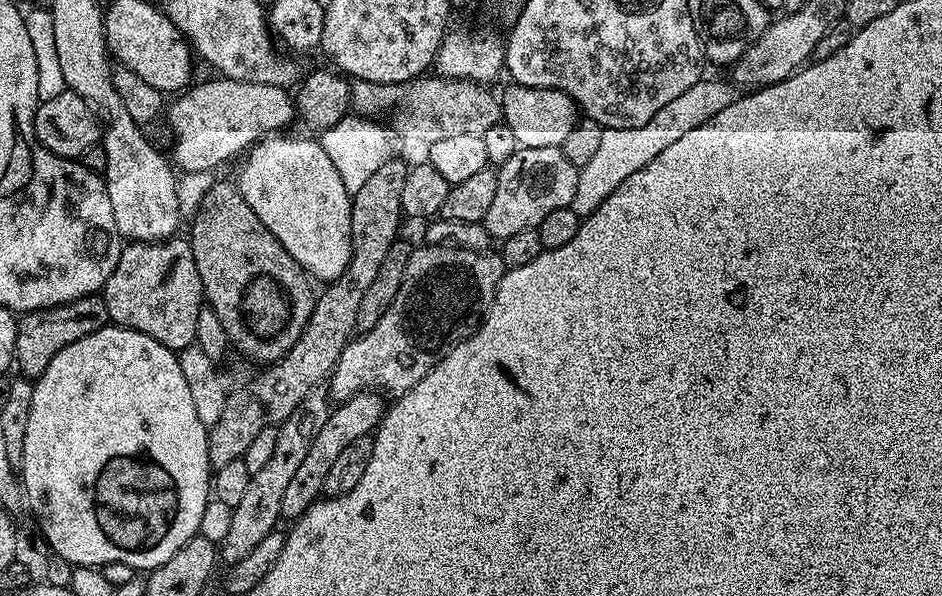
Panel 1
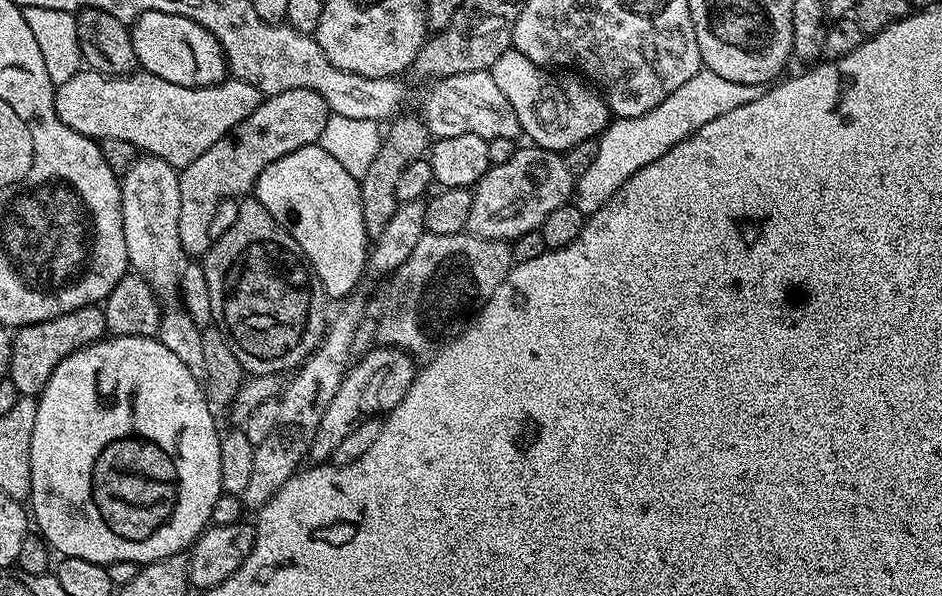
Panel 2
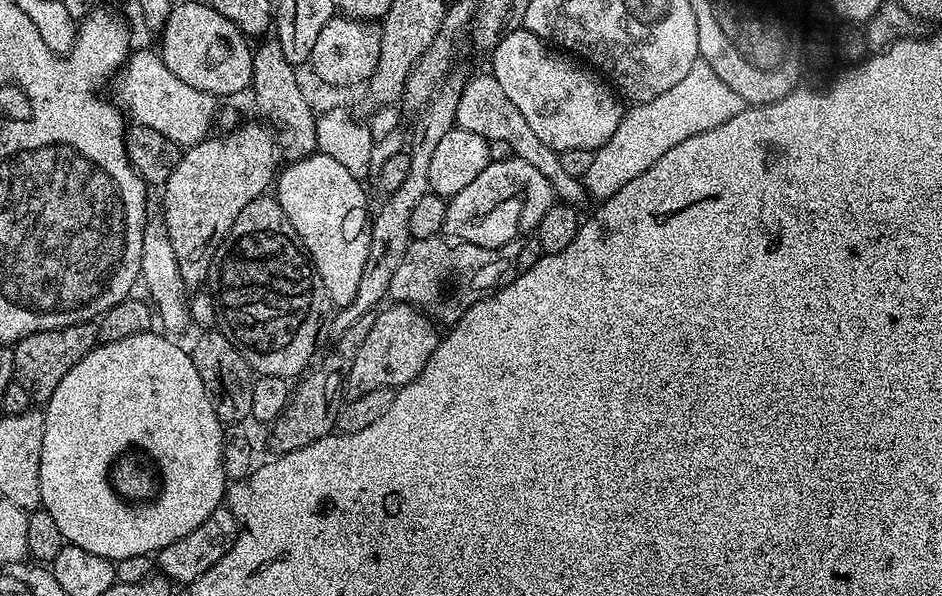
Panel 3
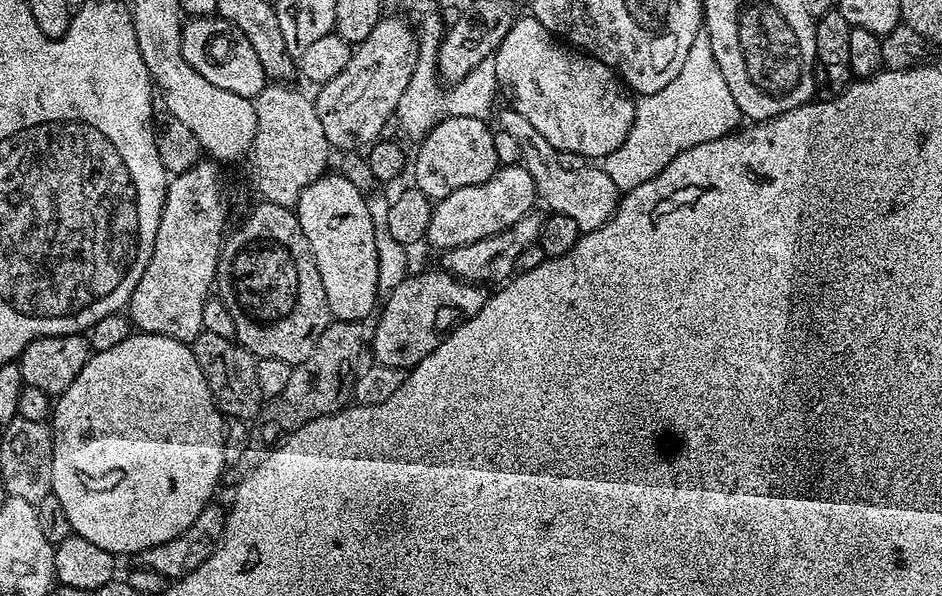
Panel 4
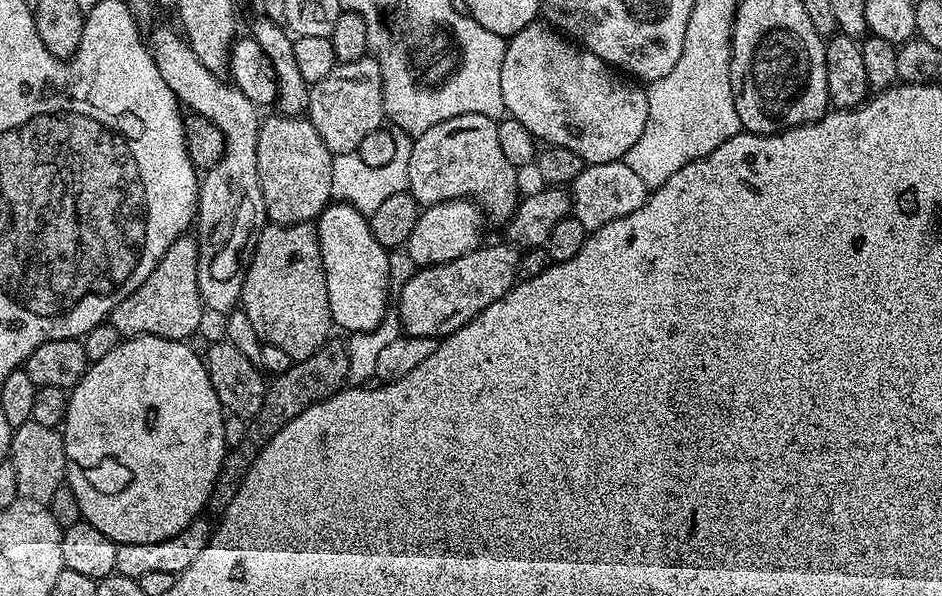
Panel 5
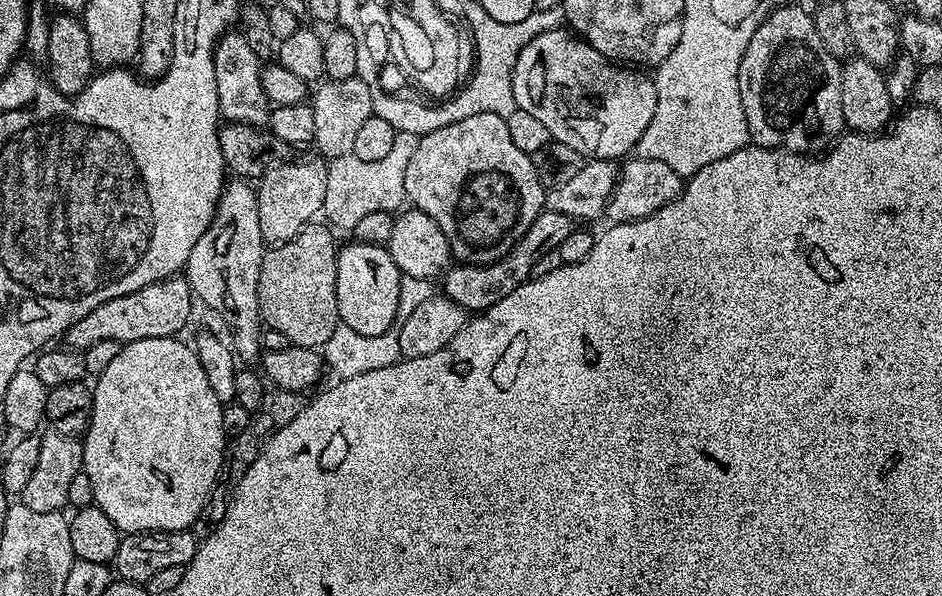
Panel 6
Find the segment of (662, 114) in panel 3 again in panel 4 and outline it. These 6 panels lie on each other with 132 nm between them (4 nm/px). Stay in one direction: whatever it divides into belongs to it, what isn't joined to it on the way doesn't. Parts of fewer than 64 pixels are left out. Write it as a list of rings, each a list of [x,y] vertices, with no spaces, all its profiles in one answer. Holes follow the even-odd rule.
[[[701,34],[690,42],[686,62],[682,62],[682,70],[674,74],[674,79],[662,86],[662,90],[654,90],[654,94],[646,94],[636,100],[634,122],[630,126],[630,134],[626,134],[626,142],[603,157],[602,167],[621,193],[629,192],[642,186],[642,182],[650,182],[654,174],[662,174],[662,170],[666,170],[682,150],[702,146],[702,142],[714,142],[714,138],[737,131],[741,120],[734,94],[730,94],[726,78],[722,78],[722,70],[718,70],[710,38]]]

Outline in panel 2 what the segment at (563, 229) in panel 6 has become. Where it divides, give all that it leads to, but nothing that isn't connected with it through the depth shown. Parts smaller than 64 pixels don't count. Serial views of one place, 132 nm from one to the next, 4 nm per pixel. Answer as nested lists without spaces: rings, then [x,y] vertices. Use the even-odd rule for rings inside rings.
[[[374,346],[359,357],[345,372],[338,386],[338,394],[334,394],[330,406],[326,406],[326,414],[322,414],[318,434],[314,434],[314,442],[308,451],[308,460],[313,465],[331,461],[338,442],[350,434],[355,424],[365,418],[376,418],[391,412],[398,402],[402,402],[402,398],[406,398],[406,390],[410,390],[417,371],[417,361],[400,348]]]

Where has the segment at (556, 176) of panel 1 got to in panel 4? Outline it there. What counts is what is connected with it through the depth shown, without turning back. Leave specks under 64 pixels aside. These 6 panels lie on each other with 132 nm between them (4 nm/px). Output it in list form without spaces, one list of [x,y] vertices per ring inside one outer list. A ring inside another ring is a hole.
[[[509,164],[496,169],[496,175],[486,182],[474,186],[462,186],[446,198],[435,201],[426,237],[439,250],[466,246],[478,242],[487,236],[498,234],[514,222],[518,222],[526,213],[537,207],[538,197],[534,178],[520,164]]]

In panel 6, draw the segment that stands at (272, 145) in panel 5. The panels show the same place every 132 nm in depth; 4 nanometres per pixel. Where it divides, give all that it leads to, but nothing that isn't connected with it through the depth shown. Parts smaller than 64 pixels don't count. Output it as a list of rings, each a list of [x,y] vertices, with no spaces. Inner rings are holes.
[[[311,155],[304,156],[301,160],[287,160],[284,164],[270,169],[267,174],[259,177],[255,185],[261,234],[269,245],[284,244],[321,215],[323,198],[326,197],[328,165],[321,155]]]

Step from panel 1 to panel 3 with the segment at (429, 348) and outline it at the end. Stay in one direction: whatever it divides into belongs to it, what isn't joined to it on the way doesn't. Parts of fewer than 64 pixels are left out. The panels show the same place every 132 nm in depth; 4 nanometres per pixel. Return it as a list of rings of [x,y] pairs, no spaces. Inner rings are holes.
[[[447,234],[413,240],[402,266],[398,266],[394,278],[388,287],[388,296],[393,301],[401,304],[412,304],[421,312],[427,314],[433,321],[444,326],[451,326],[457,320],[461,320],[479,300],[486,300],[497,288],[508,283],[510,277],[517,271],[516,259],[518,258],[521,241],[512,240],[503,244],[501,248],[487,248],[486,246],[474,246],[474,242],[462,242],[458,238]]]

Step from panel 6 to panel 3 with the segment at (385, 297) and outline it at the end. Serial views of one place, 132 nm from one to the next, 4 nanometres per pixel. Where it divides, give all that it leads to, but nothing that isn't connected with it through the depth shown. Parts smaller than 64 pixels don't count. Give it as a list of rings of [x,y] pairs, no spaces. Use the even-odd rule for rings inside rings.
[[[319,151],[293,160],[287,167],[274,181],[276,200],[304,243],[308,259],[322,278],[322,286],[326,286],[333,305],[337,309],[345,308],[354,302],[354,294],[358,294],[362,270],[366,270],[366,258],[370,254],[372,216],[368,212],[364,184],[341,163]]]

